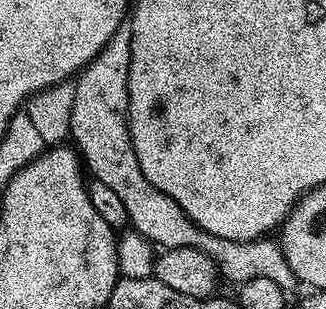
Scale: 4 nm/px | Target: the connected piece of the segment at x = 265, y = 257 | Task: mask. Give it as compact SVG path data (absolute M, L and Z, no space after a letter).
M125 20L106 42L106 47L102 48L95 60L85 66L77 77L73 85L75 94L70 128L71 141L77 148L87 171L93 178L101 180L117 193L126 207L129 225L139 233L124 232L119 235L116 251L121 275L126 278L153 277L152 265L156 262L156 254L151 244L147 242L148 239L159 249L194 247L206 252L214 259L221 275L233 284L264 279L278 284L285 292L297 289L298 283L293 269L286 263L285 254L275 239L263 238L240 242L222 240L212 233L206 233L190 221L176 201L159 192L143 175L138 156L134 153L133 141L130 140L128 124L131 35L131 23Z

